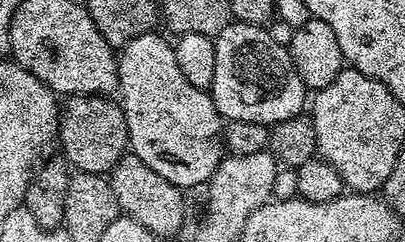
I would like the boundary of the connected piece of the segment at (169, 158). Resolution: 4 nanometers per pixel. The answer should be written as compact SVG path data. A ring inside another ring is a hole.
M159 31L147 32L119 49L117 74L119 76L118 99L124 110L128 127L128 142L131 155L137 156L154 174L162 174L166 182L175 188L189 190L207 185L208 179L222 159L222 117L216 103L205 89L190 86L182 70L178 70L175 47L160 37Z

